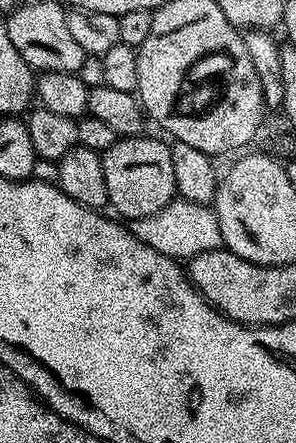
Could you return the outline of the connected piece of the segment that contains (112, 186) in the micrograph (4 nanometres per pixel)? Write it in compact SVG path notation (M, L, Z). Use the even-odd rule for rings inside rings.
M121 136L100 154L108 205L116 208L121 213L119 216L128 223L154 215L154 211L162 211L162 207L169 205L177 196L169 142L144 136Z

